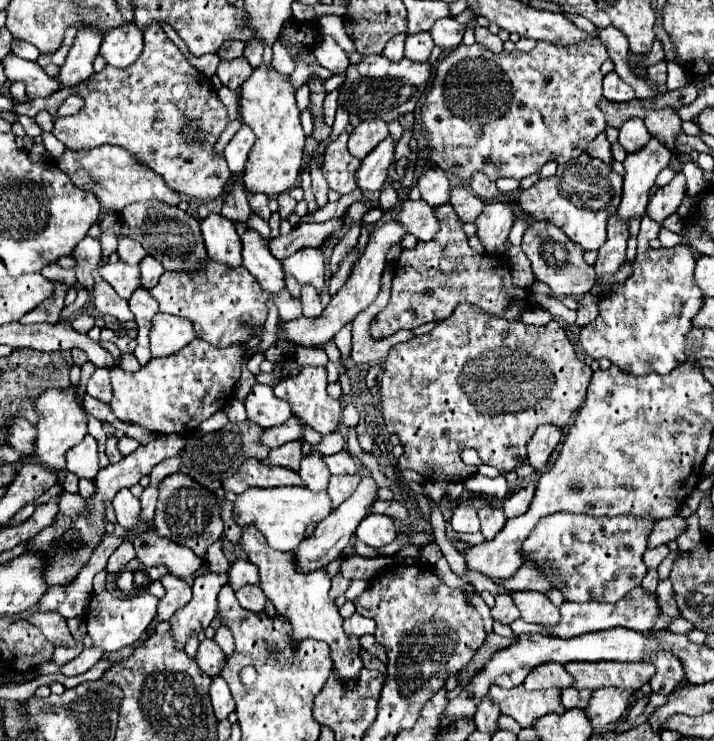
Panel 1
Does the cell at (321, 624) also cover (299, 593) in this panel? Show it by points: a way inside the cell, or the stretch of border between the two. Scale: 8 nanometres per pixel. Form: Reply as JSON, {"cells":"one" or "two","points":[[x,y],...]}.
{"cells":"one","points":[[304,612]]}

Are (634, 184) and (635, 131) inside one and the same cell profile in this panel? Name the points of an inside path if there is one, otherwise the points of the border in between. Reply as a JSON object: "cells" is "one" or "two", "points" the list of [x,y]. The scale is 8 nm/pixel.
{"cells":"two","points":[[628,154],[640,151],[643,147],[645,147],[645,145],[647,145],[647,143],[652,138]]}

